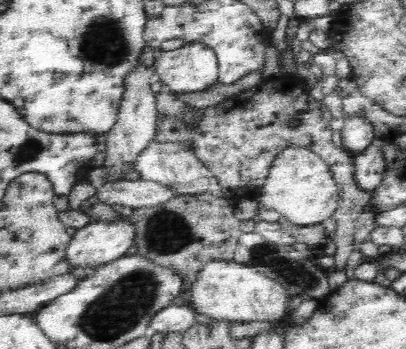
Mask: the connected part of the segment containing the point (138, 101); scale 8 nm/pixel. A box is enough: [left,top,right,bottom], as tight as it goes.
[106,62,160,181]

